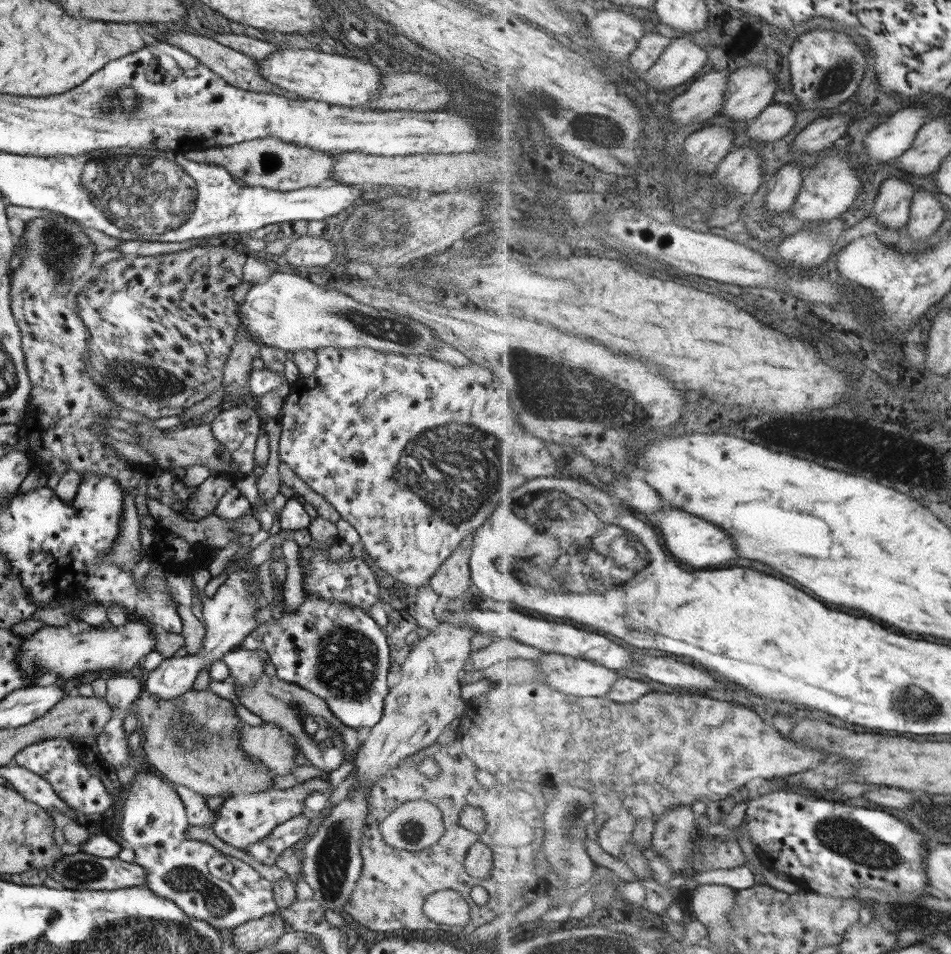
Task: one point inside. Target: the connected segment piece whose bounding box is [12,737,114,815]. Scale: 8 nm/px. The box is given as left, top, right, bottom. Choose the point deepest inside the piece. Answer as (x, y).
(56, 760)

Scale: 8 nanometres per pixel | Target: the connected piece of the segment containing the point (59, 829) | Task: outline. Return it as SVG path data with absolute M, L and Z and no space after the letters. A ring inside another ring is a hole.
M49 810L48 814L54 822L52 827L53 840L64 855L79 852L83 843L87 842L93 835L88 827L75 823L72 818L67 818L58 810Z

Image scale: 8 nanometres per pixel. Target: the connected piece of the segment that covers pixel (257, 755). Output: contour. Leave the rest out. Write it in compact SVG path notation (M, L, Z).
M264 722L257 727L242 723L238 730L240 749L246 759L261 761L277 776L283 776L296 767L292 756L298 746L293 737L272 722Z

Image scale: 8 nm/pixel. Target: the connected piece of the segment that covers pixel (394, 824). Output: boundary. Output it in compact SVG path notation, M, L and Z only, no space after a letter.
M421 800L399 805L378 826L386 845L394 849L423 852L444 833L441 813Z

